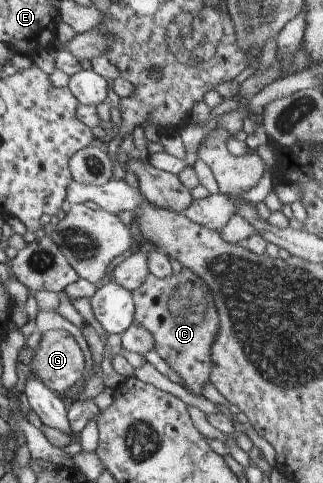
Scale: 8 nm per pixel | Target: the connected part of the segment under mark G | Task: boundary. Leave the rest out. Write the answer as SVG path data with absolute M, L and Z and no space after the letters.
M66 330L46 331L38 342L38 349L34 352L30 370L36 375L41 383L57 394L66 393L80 380L84 370L84 354L78 347L72 334Z

